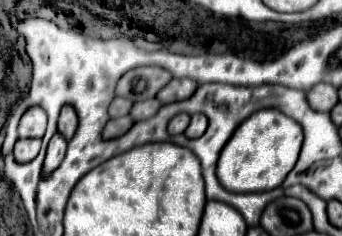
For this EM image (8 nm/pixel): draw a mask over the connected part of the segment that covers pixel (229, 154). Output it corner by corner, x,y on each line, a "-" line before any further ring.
260,109
242,121
242,125
238,125
234,131
234,137
224,145
216,169
218,181
224,185
224,189
234,193
272,191
274,187
282,185
284,177
296,165
302,141
302,127
292,117
278,113
278,109

